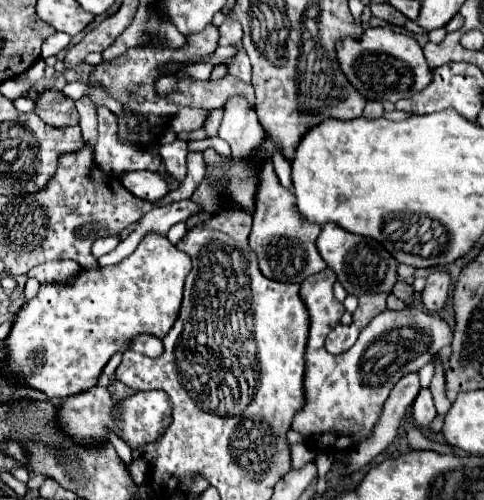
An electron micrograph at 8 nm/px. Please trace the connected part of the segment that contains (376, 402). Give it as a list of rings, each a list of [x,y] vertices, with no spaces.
[[[326,268],[308,276],[300,284],[300,298],[306,304],[310,316],[310,332],[306,344],[306,370],[304,370],[304,406],[294,414],[292,430],[302,434],[320,452],[350,452],[360,442],[372,436],[372,428],[378,424],[382,406],[392,386],[408,372],[420,370],[432,356],[450,346],[452,328],[438,314],[428,314],[418,308],[406,306],[404,310],[384,310],[362,332],[360,342],[344,354],[330,354],[324,348],[324,340],[330,326],[340,323],[344,304],[332,294],[336,274]]]

